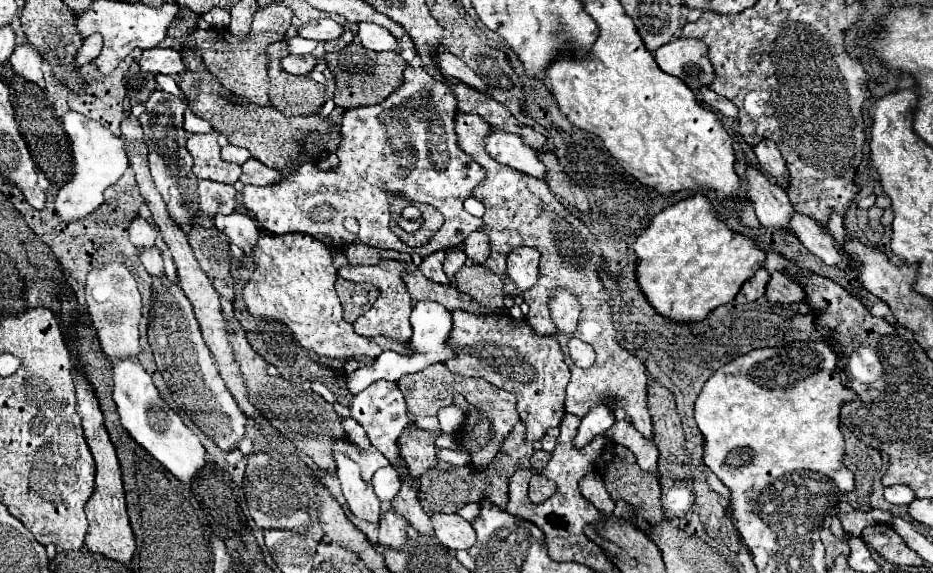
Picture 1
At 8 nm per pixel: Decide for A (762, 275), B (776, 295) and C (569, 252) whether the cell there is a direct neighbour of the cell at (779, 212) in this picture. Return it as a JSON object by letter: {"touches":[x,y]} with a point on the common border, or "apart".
{"A":"apart","B":"apart","C":"apart"}

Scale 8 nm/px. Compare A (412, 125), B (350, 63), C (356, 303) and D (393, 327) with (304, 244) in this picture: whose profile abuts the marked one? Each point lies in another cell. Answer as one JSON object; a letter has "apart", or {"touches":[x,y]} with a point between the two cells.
{"A":{"touches":[300,232]},"B":"apart","C":{"touches":[340,302]},"D":{"touches":[377,335]}}

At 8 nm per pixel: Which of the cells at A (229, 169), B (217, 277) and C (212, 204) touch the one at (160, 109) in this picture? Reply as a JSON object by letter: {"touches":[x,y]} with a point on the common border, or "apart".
{"A":{"touches":[191,158]},"B":{"touches":[194,221]},"C":{"touches":[197,197]}}

